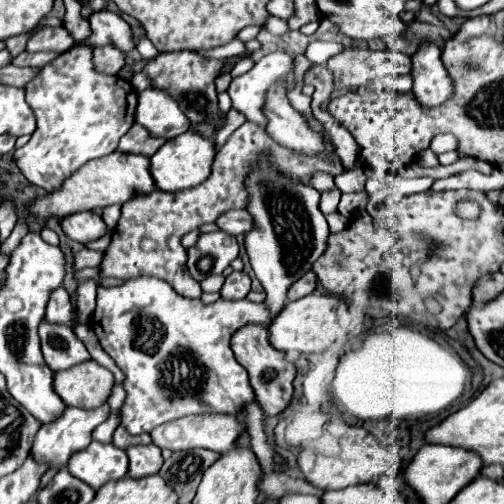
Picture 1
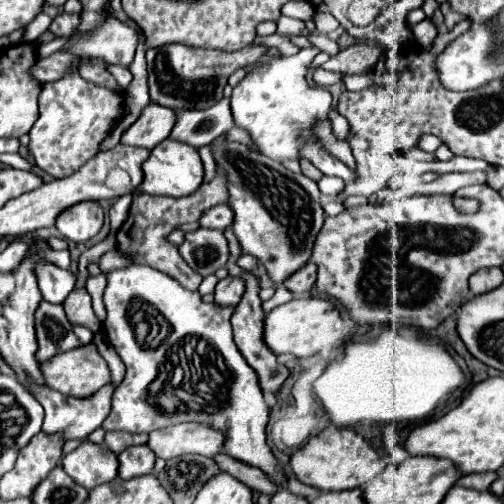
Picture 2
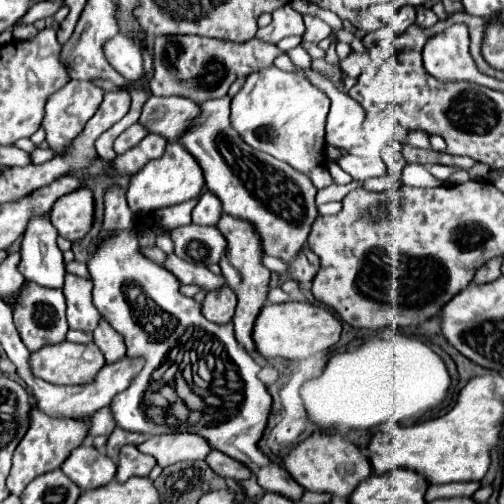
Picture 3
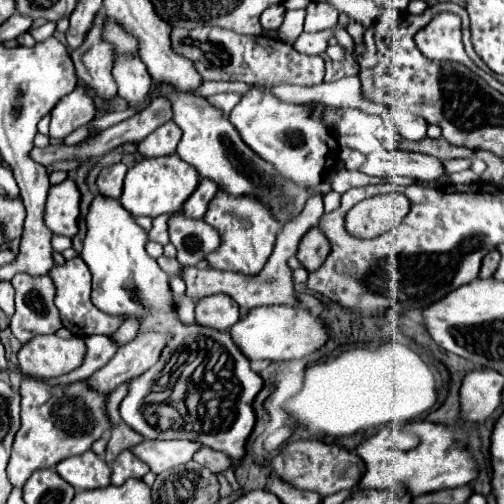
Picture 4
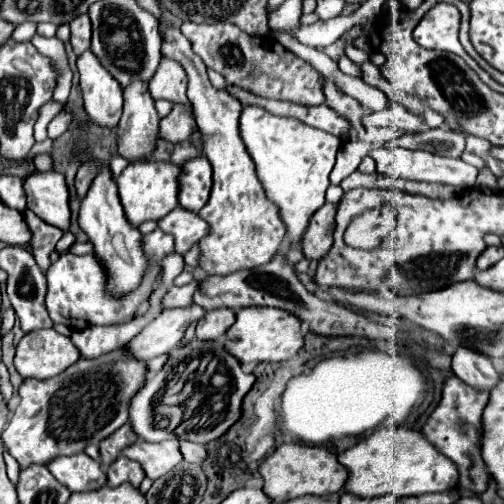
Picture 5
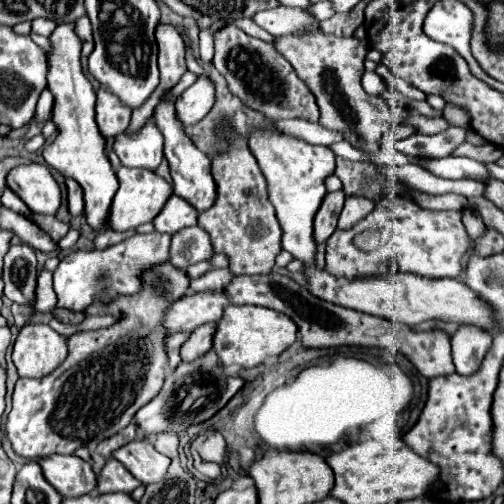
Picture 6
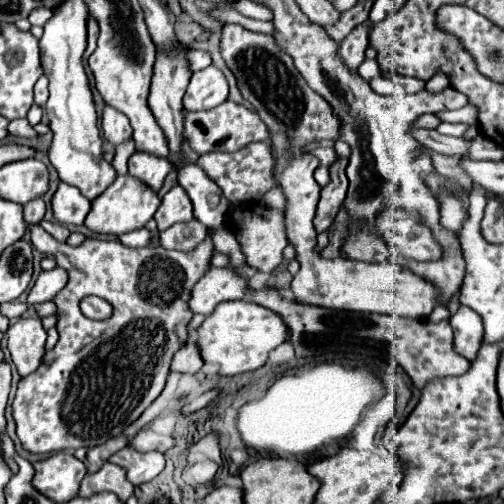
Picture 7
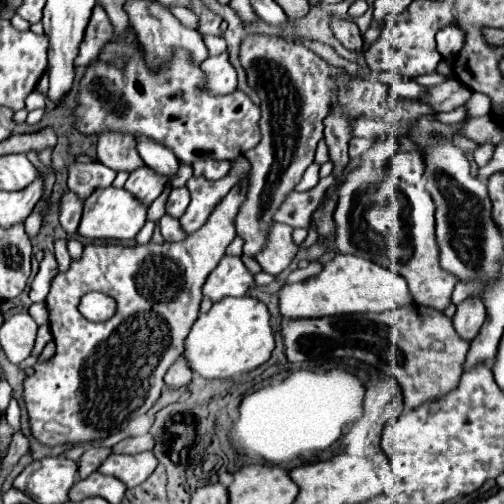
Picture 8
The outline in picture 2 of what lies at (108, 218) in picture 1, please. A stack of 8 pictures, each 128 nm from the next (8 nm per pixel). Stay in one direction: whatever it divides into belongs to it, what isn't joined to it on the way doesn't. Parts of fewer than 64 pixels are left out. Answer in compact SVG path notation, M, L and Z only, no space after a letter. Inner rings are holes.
M128 194L128 196L122 196L120 200L116 200L116 204L110 208L110 226L112 226L112 230L118 230L120 224L126 220L130 202L132 202L132 196Z

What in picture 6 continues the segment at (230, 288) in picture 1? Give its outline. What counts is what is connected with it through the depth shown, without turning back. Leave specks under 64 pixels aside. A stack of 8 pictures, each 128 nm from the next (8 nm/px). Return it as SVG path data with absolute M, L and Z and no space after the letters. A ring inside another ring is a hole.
M208 322L208 324L202 324L200 328L196 328L190 334L190 338L184 342L184 346L180 348L182 360L194 360L196 356L202 356L204 352L208 352L212 348L214 332L216 332L214 322Z

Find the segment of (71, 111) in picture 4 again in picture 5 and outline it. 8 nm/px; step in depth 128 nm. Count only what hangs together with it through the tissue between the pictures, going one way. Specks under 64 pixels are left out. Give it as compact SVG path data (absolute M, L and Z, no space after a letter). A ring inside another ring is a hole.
M62 110L60 114L56 114L56 116L52 118L52 122L48 124L48 136L50 136L52 140L56 140L58 136L62 136L62 134L70 128L72 118L74 118L74 114L72 114L70 110Z

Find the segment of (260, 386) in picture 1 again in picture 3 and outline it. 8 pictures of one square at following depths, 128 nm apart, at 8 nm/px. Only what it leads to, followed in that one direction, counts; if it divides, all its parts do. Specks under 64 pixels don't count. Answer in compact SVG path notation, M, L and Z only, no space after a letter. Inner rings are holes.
M224 214L220 218L218 230L224 234L228 246L224 250L224 256L220 260L220 268L222 268L222 276L226 280L226 284L236 292L238 296L238 306L236 306L236 314L232 318L234 324L234 332L236 332L236 340L246 348L246 352L250 356L254 356L258 362L264 362L260 358L260 354L256 352L254 340L252 340L252 328L254 322L262 310L262 306L266 304L266 294L268 294L268 282L270 282L270 270L262 266L260 258L260 240L256 240L256 232L252 232L252 224L242 224L242 220L236 220L228 214Z

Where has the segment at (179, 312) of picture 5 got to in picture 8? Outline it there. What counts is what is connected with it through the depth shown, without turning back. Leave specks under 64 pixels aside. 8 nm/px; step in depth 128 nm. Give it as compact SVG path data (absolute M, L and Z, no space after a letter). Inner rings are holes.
M224 256L202 286L202 296L210 302L218 302L226 296L244 296L252 282L254 276L238 256Z

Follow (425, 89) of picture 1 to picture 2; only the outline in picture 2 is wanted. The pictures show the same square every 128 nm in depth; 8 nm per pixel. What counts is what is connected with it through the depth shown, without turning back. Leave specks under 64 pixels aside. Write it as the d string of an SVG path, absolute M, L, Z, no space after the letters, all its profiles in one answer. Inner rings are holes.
M422 20L422 22L418 22L416 26L412 26L412 32L414 32L414 38L416 38L416 42L420 44L422 50L428 50L428 48L432 46L436 34L438 34L438 32L436 32L436 26L432 24L432 20Z

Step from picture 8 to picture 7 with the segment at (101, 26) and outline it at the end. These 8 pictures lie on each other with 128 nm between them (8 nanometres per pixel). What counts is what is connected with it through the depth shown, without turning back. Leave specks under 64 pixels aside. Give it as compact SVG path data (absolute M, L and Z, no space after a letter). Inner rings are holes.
M88 18L88 48L84 52L84 60L94 52L96 48L96 38L98 38L98 24L94 18Z

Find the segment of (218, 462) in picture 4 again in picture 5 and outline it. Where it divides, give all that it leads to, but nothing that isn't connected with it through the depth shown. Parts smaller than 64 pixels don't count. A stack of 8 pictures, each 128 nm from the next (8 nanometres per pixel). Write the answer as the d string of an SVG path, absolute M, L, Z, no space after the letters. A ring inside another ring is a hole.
M184 440L184 442L182 442L182 454L184 454L184 460L186 460L186 462L200 464L200 462L206 460L208 450L206 450L206 446L202 446L202 444L194 444L194 442Z

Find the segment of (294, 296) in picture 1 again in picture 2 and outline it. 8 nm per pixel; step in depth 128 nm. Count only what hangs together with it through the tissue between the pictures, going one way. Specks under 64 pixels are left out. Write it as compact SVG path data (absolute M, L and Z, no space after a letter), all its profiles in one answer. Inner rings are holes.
M308 262L300 272L292 274L292 276L284 282L284 286L286 286L290 292L300 294L300 292L310 292L312 286L314 286L314 282L316 282L316 264L314 264L314 262Z

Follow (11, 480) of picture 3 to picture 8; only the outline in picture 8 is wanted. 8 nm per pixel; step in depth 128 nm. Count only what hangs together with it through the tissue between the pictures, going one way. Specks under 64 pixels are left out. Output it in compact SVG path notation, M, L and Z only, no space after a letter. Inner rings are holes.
M232 188L232 192L228 192L228 196L220 202L220 208L216 208L216 212L208 218L208 224L178 244L88 244L84 254L78 260L72 260L64 274L56 276L46 298L56 354L50 360L34 366L34 374L24 380L22 392L28 410L30 432L40 444L76 446L84 442L100 442L116 430L124 430L132 418L142 416L152 408L164 386L162 378L166 370L178 360L178 356L184 354L184 340L198 318L202 302L200 288L208 274L222 260L226 246L236 238L232 218L244 200L246 196L240 192L240 188ZM92 290L108 294L116 300L118 308L110 320L94 324L78 314L80 298Z

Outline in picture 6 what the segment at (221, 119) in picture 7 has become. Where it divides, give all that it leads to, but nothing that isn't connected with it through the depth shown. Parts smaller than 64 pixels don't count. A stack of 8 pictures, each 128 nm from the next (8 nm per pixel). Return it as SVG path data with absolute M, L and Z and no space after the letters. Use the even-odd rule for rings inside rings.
M300 118L278 120L278 122L274 122L274 128L280 128L280 132L292 132L294 136L300 136L302 140L308 140L310 144L330 146L330 144L344 140L342 134L336 136L334 130L328 130L318 122L306 122L306 120L300 120Z

